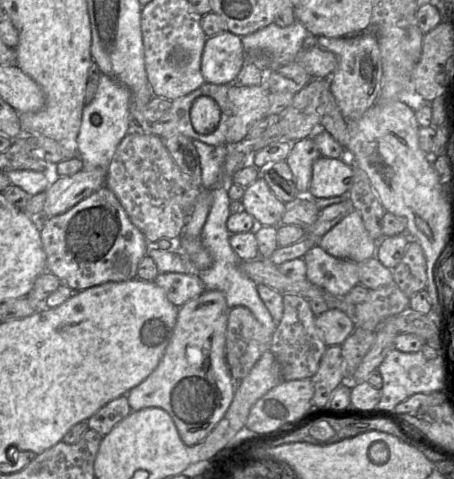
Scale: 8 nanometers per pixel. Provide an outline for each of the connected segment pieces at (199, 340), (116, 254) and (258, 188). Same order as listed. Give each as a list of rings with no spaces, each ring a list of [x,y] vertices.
[[[205,290],[178,308],[176,323],[155,370],[126,394],[131,411],[148,407],[165,410],[187,446],[204,440],[223,418],[236,388],[225,359],[230,308],[219,290]]]
[[[105,185],[63,214],[41,220],[40,235],[46,255],[46,271],[57,276],[62,285],[73,292],[137,278],[138,265],[152,246]]]
[[[258,177],[244,190],[240,200],[244,211],[250,214],[260,226],[278,226],[285,211],[285,203],[270,190],[266,181]]]

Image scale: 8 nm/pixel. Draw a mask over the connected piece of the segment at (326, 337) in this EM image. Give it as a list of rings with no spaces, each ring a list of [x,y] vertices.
[[[329,308],[315,316],[315,325],[326,346],[339,345],[353,332],[353,321],[342,311]]]

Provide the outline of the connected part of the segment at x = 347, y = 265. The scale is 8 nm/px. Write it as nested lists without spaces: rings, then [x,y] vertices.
[[[315,244],[303,256],[306,279],[336,297],[344,297],[359,284],[359,266],[350,260],[338,259]]]

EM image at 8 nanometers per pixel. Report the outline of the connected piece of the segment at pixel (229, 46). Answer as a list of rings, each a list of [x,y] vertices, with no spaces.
[[[226,30],[206,39],[201,73],[207,83],[229,85],[246,62],[241,37]]]

